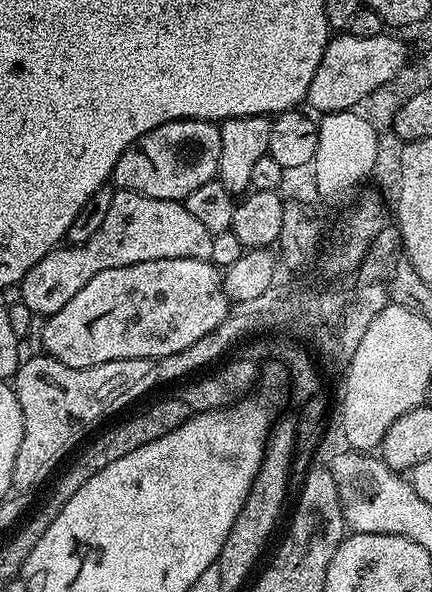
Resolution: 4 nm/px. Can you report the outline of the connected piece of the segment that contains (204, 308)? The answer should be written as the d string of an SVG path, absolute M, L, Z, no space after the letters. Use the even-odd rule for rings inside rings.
M158 258L94 274L94 278L90 278L90 282L86 282L86 286L82 286L66 306L62 306L62 310L43 321L40 340L47 355L75 368L89 368L115 360L156 359L162 355L178 354L193 346L198 338L210 334L227 317L229 307L226 281L221 269L211 260Z

